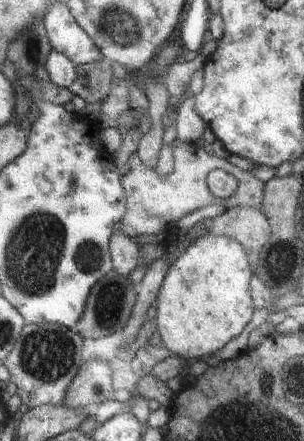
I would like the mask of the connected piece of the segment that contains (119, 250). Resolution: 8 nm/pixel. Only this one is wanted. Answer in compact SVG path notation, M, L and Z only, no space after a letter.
M176 140L173 143L174 169L168 178L160 178L156 169L146 167L136 152L129 157L126 165L123 184L128 196L126 214L122 219L121 232L112 236L112 248L114 248L114 270L122 276L129 276L139 260L139 245L134 241L135 237L142 234L155 235L177 226L178 221L187 214L210 206L216 201L208 185L209 172L213 169L224 169L242 184L250 176L250 172L244 172L229 161L210 156L208 152L196 143L185 143Z

